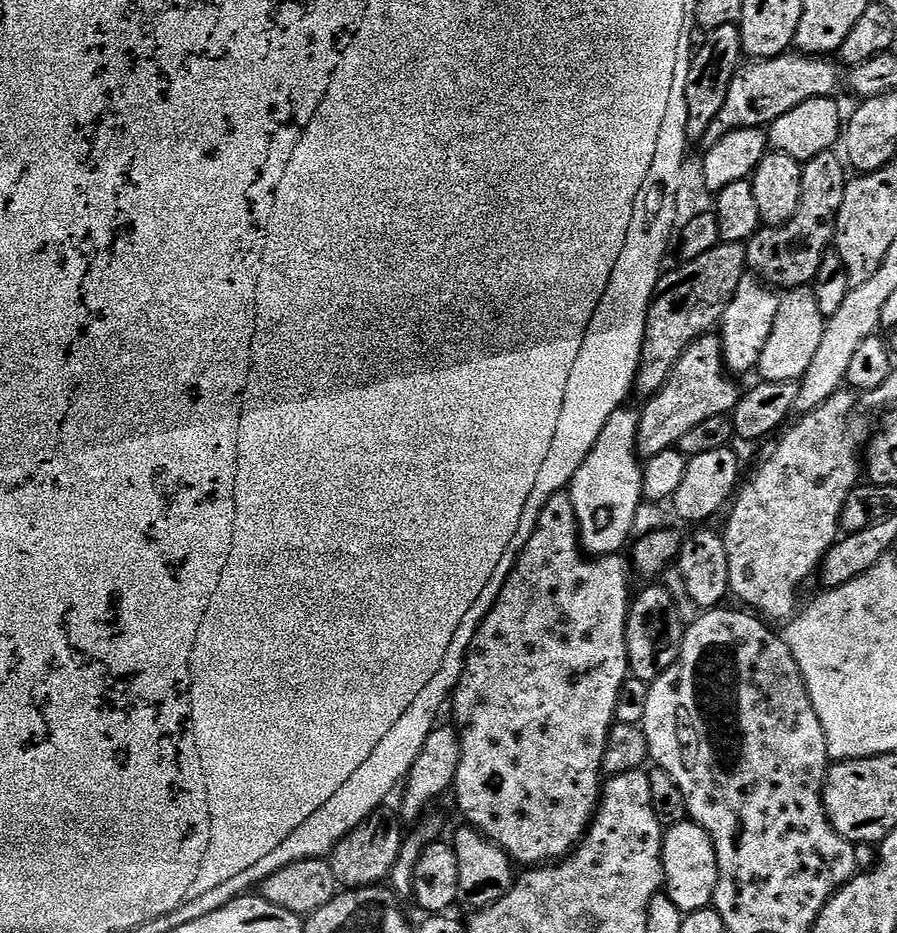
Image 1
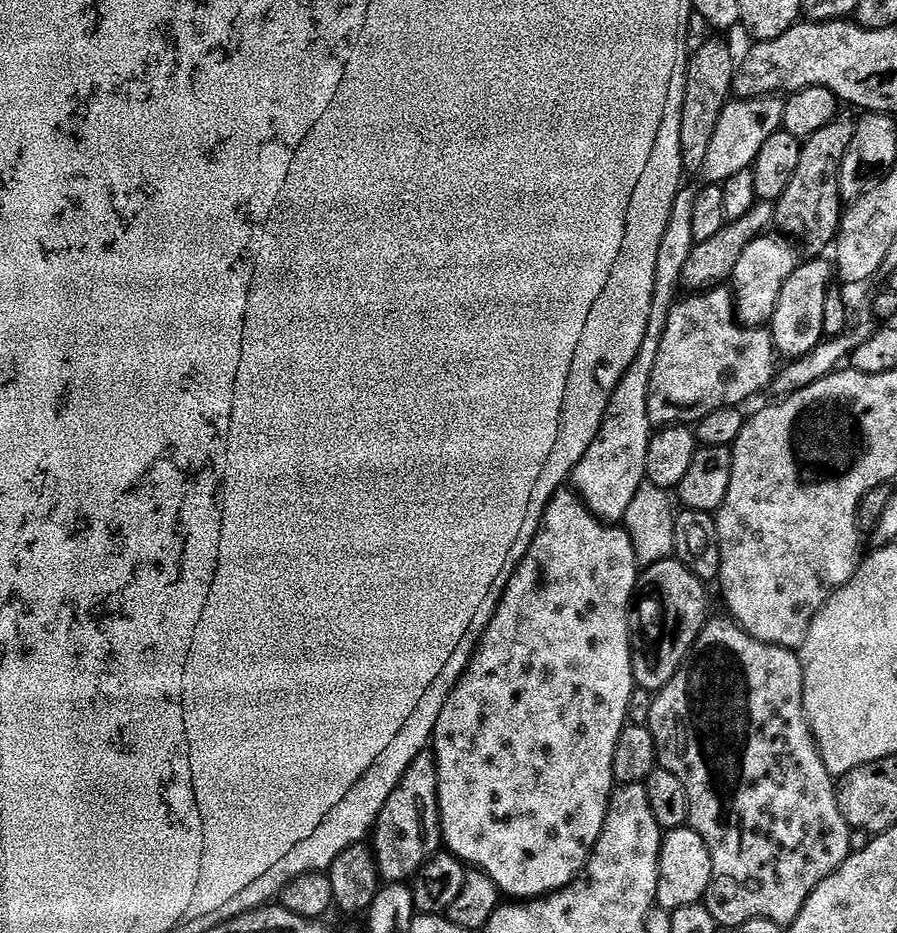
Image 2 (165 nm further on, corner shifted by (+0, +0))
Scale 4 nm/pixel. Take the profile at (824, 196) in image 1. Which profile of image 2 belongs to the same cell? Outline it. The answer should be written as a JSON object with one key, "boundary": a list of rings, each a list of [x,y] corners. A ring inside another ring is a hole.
{"boundary":[[[840,114],[801,143],[798,168],[794,170],[790,184],[774,204],[774,224],[776,228],[780,227],[777,229],[783,235],[801,245],[804,243],[808,248],[820,248],[823,244],[831,245],[835,241],[836,233],[840,231],[842,215],[838,174],[842,158],[846,158],[846,150],[850,150],[850,138],[854,138],[856,126],[855,119]]]}

